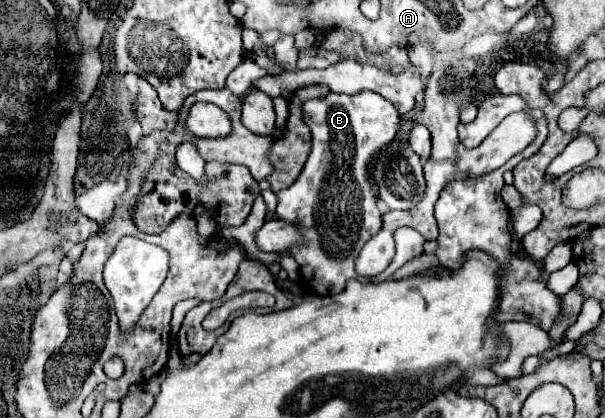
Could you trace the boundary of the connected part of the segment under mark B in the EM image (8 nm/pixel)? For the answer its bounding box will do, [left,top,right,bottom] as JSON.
[277,93,399,295]

